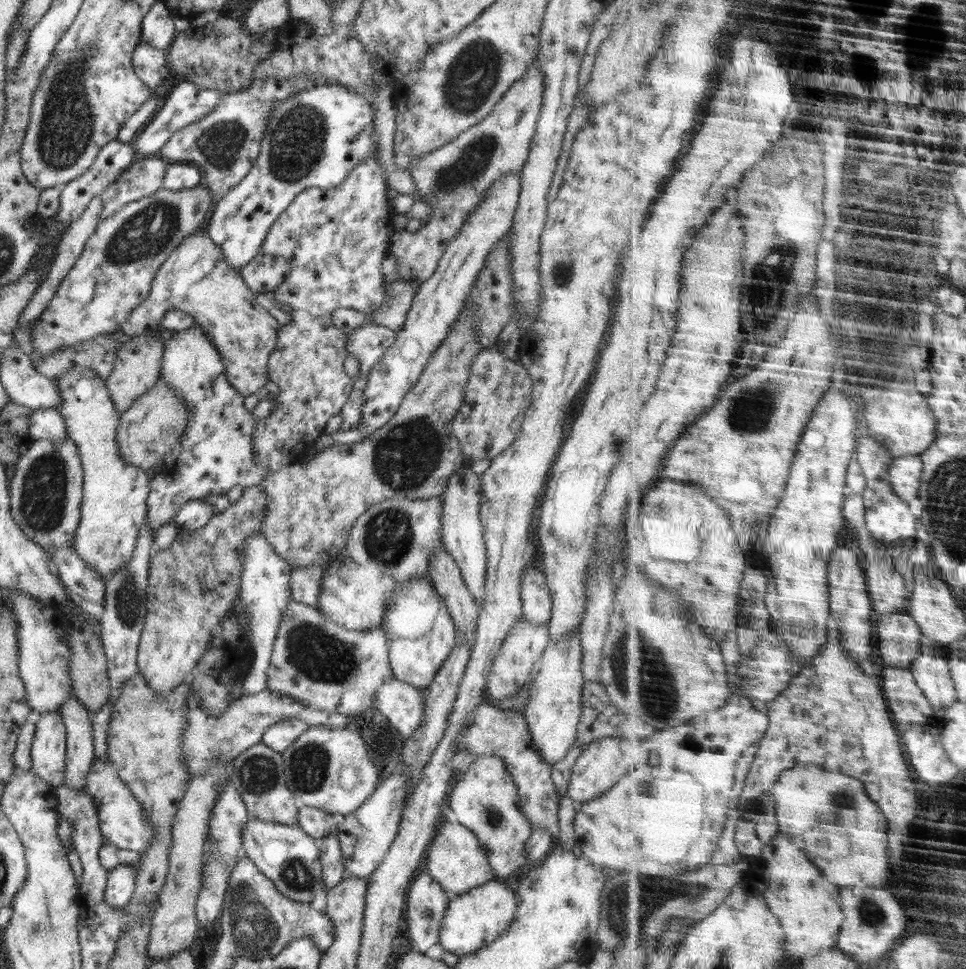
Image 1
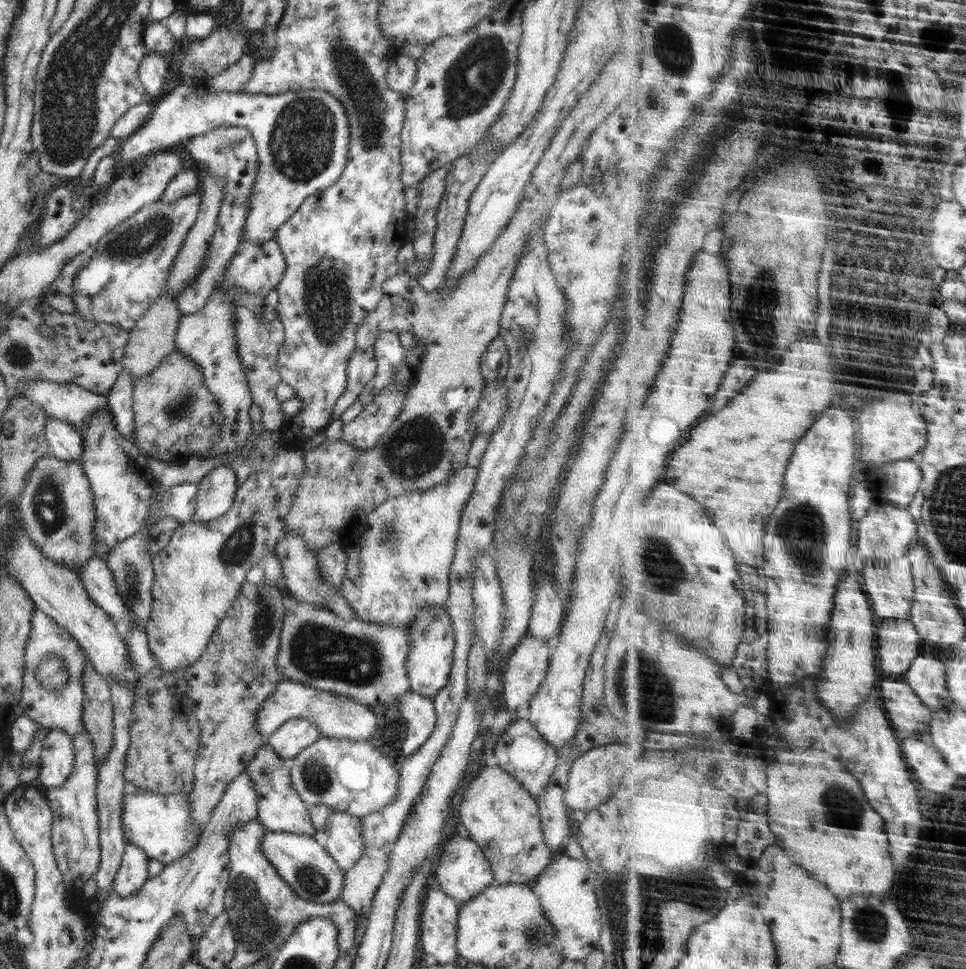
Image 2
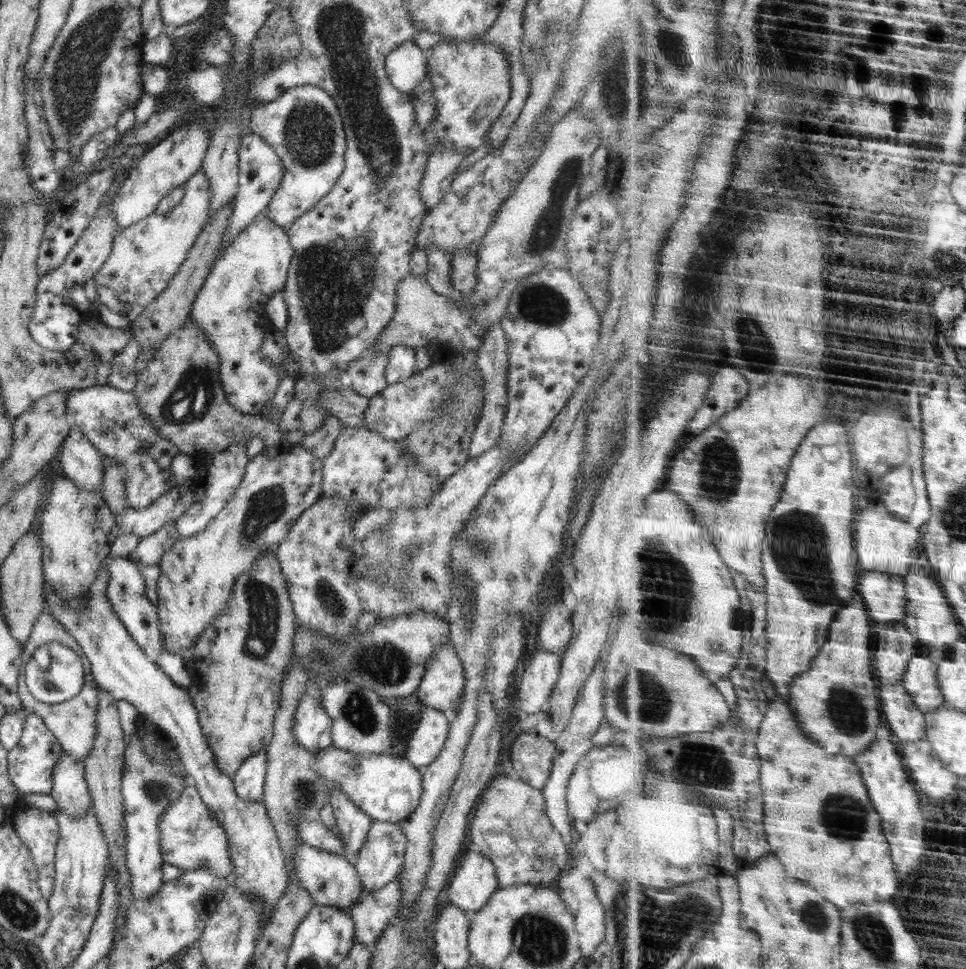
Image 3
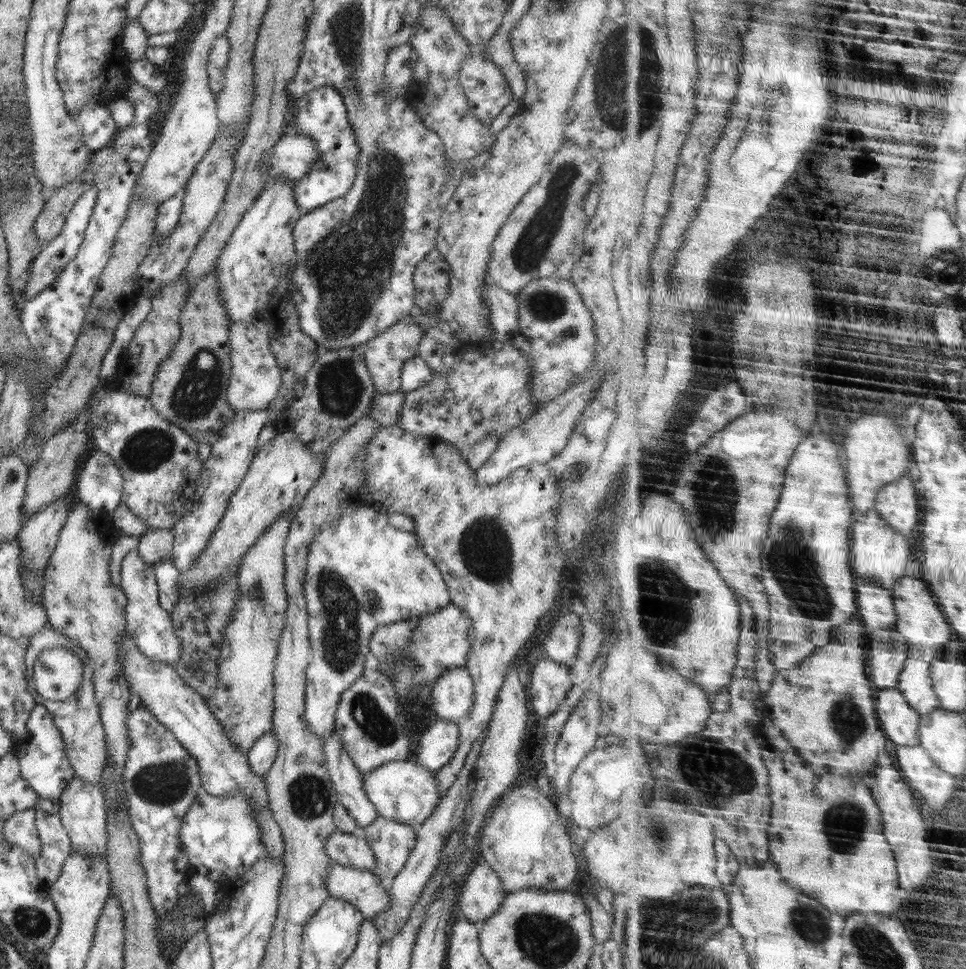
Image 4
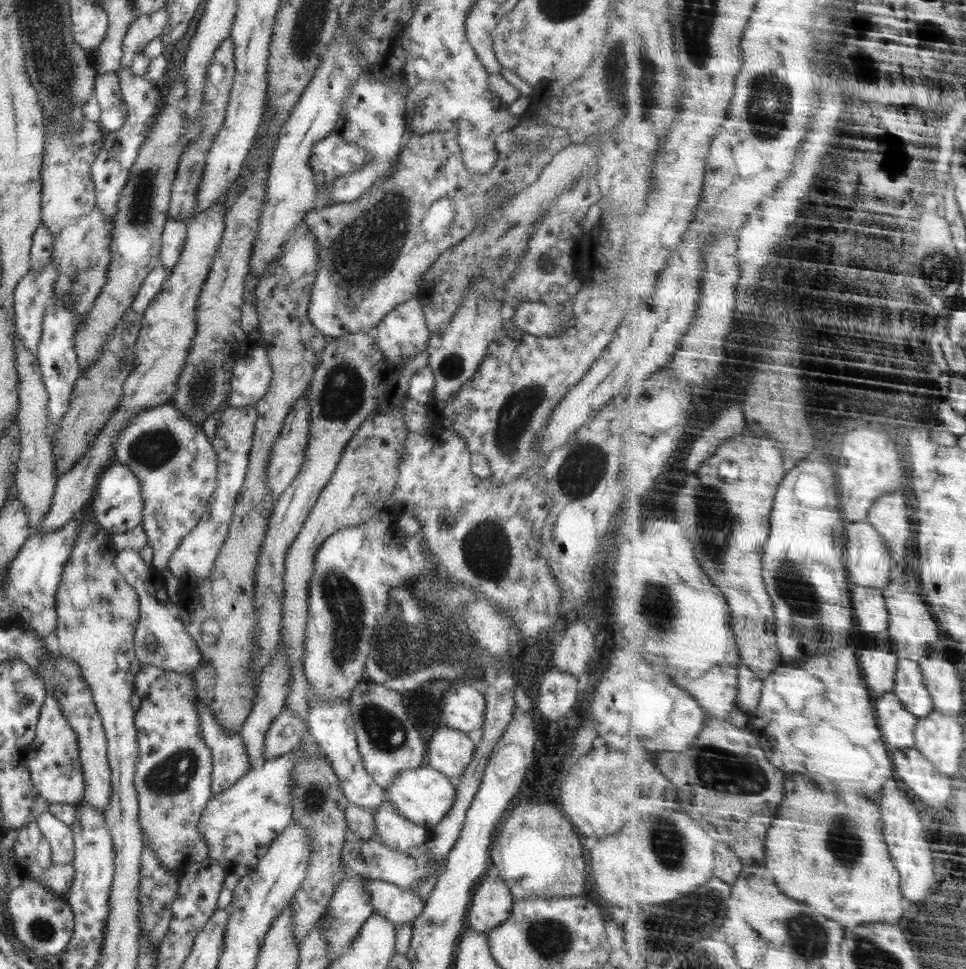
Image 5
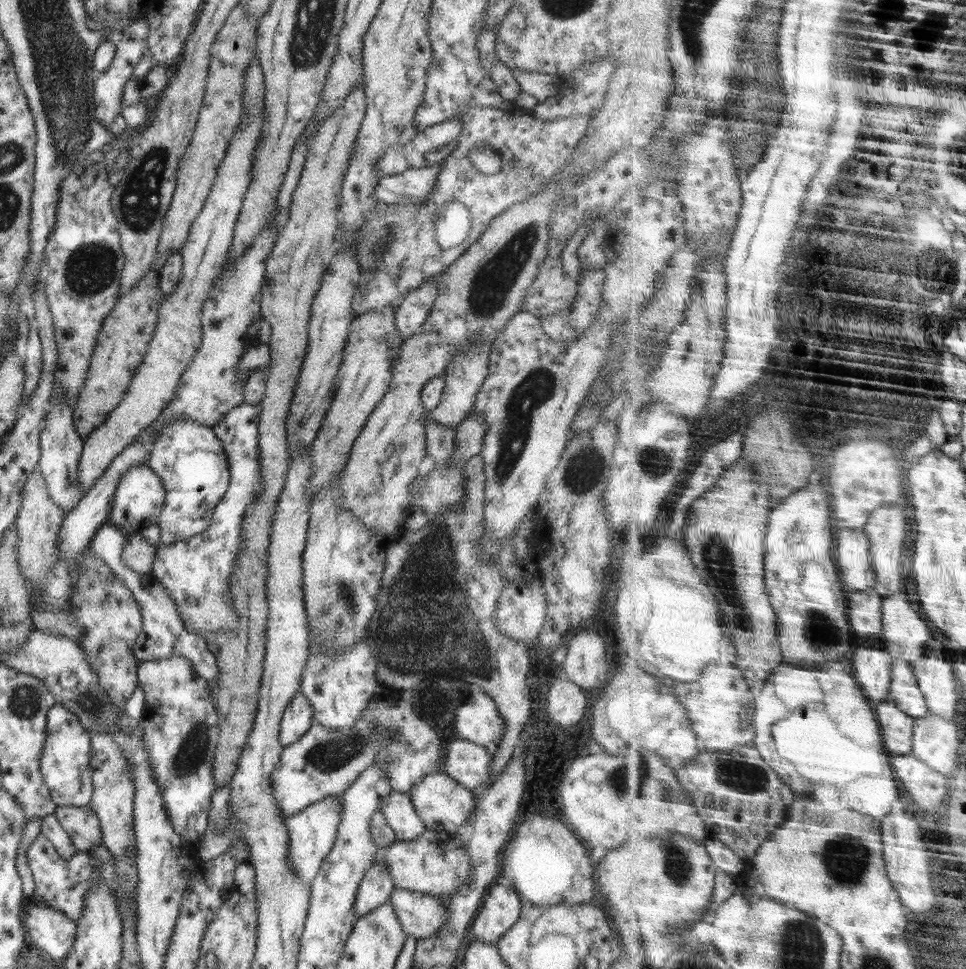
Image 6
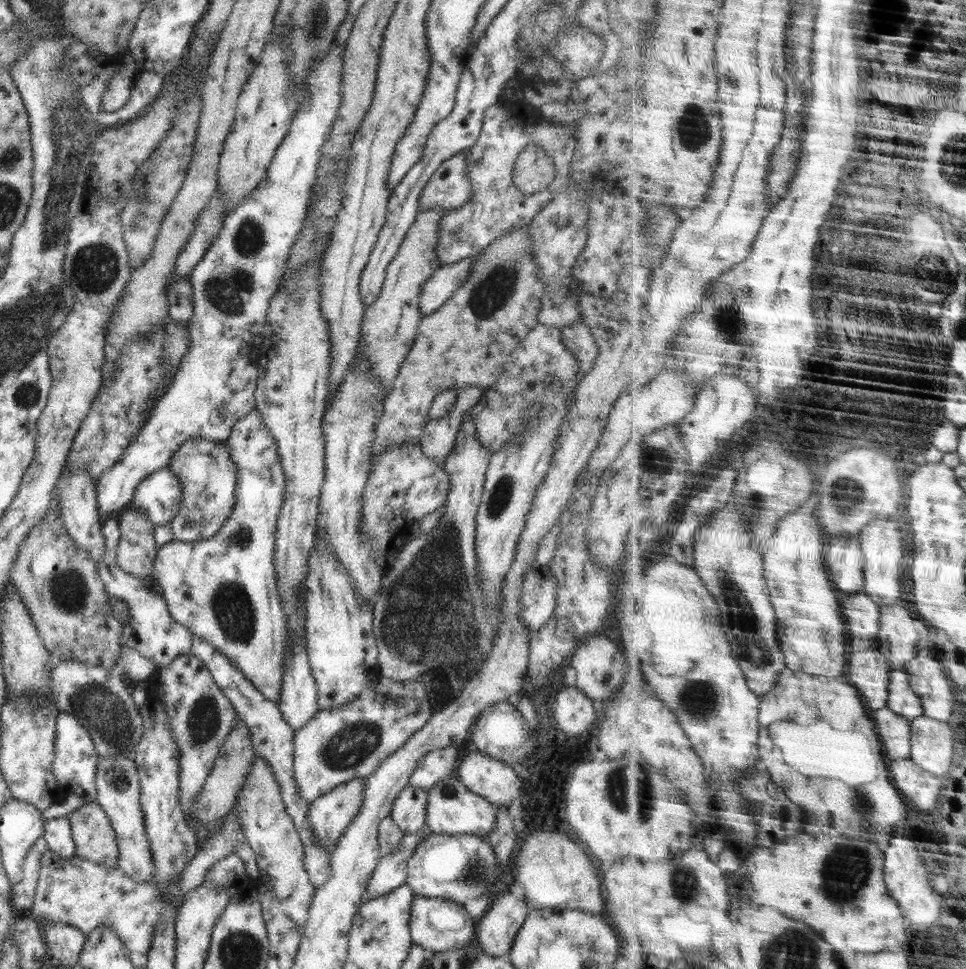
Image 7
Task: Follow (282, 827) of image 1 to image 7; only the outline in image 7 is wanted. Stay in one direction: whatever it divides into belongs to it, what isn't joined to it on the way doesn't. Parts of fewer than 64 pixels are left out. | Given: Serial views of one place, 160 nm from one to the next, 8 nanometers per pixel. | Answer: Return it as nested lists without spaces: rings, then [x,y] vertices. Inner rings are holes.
[[[414,895],[411,902],[411,911],[409,918],[409,927],[411,930],[411,939],[414,944],[424,947],[429,953],[439,953],[450,950],[452,947],[468,946],[476,930],[474,921],[463,907],[462,904],[454,904],[456,910],[460,910],[462,916],[462,926],[454,932],[440,932],[430,924],[428,914],[442,902],[452,904],[445,898],[428,898],[422,895]]]

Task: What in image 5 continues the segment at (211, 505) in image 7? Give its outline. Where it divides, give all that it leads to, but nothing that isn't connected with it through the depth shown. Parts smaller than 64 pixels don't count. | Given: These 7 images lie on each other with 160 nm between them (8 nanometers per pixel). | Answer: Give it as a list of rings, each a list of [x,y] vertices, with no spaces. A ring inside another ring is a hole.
[[[168,401],[157,407],[144,407],[121,430],[114,445],[114,461],[131,470],[141,484],[143,511],[141,527],[146,531],[147,542],[153,548],[151,565],[158,571],[168,569],[168,561],[184,535],[199,523],[217,481],[218,461],[212,443],[202,429],[202,424],[190,420]]]

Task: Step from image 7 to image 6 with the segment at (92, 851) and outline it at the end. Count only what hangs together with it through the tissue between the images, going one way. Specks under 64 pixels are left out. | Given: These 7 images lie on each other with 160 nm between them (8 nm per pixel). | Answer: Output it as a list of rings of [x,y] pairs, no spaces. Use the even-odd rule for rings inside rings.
[[[57,806],[53,814],[70,835],[78,852],[89,853],[104,846],[99,818],[88,806]]]

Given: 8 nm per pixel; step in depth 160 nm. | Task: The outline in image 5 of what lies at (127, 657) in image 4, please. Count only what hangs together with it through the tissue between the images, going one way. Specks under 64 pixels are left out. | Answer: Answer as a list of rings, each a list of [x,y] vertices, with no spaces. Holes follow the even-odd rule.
[[[200,701],[196,704],[196,709],[200,717],[201,738],[212,755],[211,791],[220,794],[229,784],[235,783],[249,772],[250,757],[241,733],[227,733]]]

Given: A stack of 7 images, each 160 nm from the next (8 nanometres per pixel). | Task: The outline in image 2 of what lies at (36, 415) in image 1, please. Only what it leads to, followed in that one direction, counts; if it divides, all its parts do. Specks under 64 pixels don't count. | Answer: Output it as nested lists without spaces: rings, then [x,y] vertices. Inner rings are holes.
[[[48,417],[44,425],[44,436],[48,441],[50,454],[68,462],[81,462],[83,438],[75,426],[69,422]]]

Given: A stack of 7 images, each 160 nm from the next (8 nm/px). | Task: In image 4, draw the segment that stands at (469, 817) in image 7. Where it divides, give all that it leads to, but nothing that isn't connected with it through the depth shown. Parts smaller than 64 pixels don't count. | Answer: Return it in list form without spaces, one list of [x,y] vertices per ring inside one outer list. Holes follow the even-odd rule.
[[[413,761],[385,762],[382,766],[377,766],[369,773],[363,773],[363,789],[380,816],[388,820],[406,823],[408,826],[415,828],[425,822],[441,799],[435,773]]]

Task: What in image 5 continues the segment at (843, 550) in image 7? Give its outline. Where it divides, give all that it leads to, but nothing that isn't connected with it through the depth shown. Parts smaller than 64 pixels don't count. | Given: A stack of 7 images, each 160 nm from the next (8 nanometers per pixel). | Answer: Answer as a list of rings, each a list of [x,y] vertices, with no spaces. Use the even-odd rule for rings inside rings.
[[[870,519],[851,523],[847,527],[847,537],[849,545],[846,549],[846,558],[849,562],[850,582],[854,582],[854,585],[884,590],[897,578],[894,574],[897,562],[893,557],[893,550]]]

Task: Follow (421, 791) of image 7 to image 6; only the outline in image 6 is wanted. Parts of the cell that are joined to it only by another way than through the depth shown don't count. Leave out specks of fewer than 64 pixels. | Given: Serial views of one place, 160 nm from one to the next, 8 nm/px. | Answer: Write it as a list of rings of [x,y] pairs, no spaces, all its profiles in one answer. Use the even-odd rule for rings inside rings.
[[[392,791],[380,810],[398,841],[415,841],[427,829],[416,814],[409,793]]]

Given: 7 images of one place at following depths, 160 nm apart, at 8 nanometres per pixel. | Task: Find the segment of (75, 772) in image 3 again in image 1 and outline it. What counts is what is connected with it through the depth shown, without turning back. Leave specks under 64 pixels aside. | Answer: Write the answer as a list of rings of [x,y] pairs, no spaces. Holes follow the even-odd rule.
[[[52,712],[35,715],[34,723],[30,771],[55,788],[62,785],[65,779],[65,724],[59,714]]]

